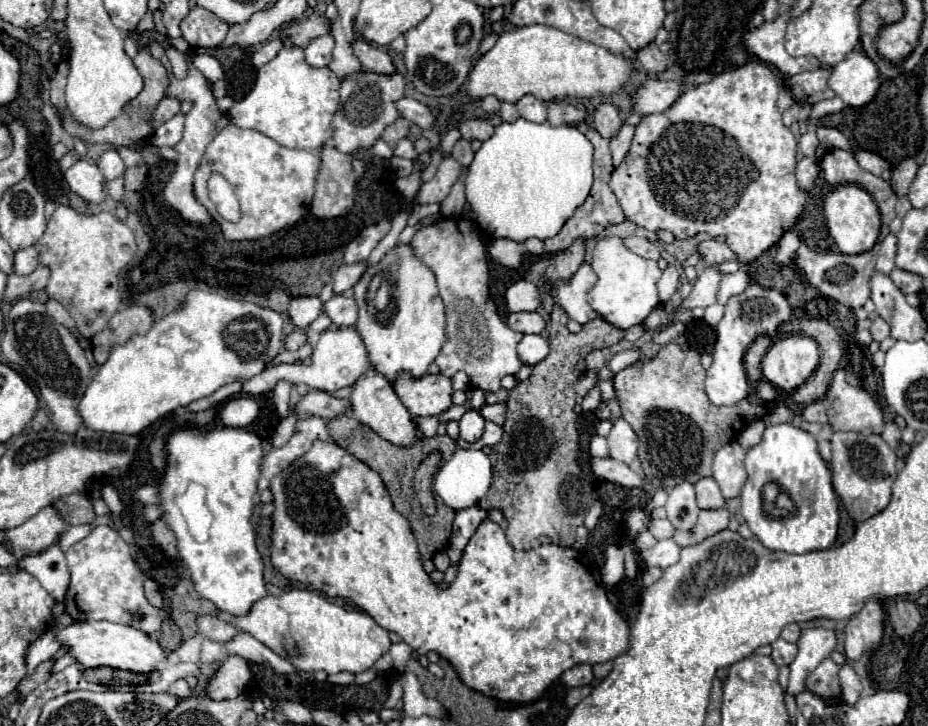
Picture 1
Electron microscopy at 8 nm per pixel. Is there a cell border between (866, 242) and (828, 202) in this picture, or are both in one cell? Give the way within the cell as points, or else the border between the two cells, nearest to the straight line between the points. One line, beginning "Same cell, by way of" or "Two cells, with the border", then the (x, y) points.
Same cell, by way of (871, 235), (867, 228)

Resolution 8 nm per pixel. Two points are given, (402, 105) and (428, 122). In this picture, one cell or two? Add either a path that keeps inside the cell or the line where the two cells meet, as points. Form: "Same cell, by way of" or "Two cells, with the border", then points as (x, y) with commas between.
Same cell, by way of (427, 113)

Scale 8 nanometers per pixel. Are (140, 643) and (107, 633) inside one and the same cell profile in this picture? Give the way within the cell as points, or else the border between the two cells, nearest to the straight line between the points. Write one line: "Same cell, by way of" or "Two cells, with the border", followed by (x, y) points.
Same cell, by way of (124, 632)

